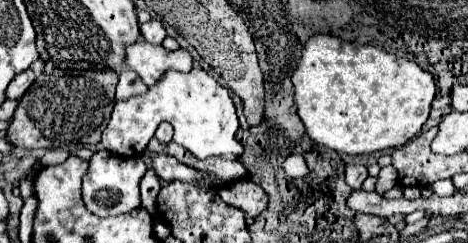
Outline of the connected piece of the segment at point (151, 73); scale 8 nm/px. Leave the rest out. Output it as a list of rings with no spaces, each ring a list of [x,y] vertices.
[[[140,37],[134,45],[126,47],[126,65],[130,65],[142,81],[152,87],[166,71],[192,71],[192,55],[184,49],[166,51],[162,45],[150,45]]]

